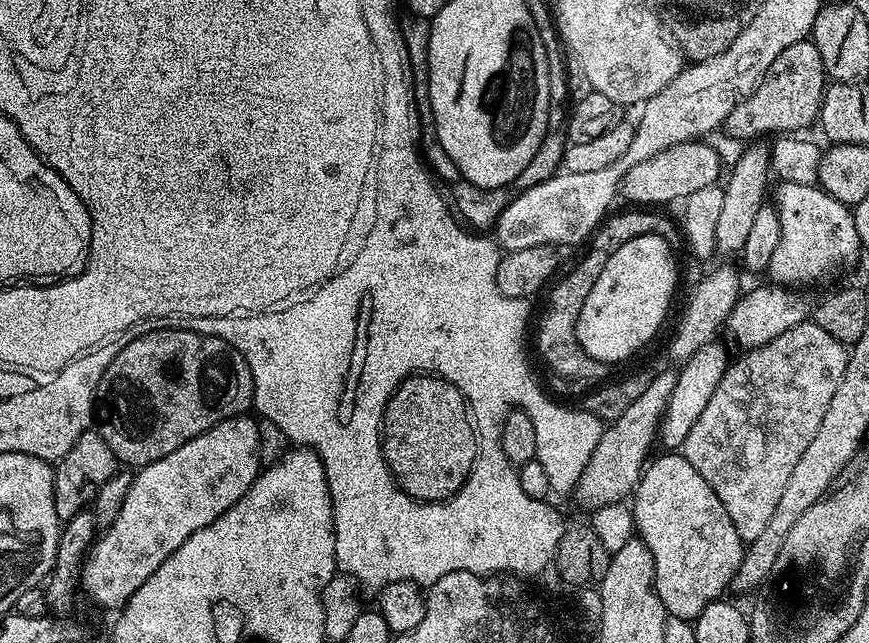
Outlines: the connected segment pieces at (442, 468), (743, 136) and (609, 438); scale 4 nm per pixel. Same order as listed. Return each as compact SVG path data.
M413 374L388 399L382 425L384 460L397 484L412 499L441 503L453 496L468 480L478 444L464 395L448 380Z
M811 39L794 42L794 46L782 50L770 70L758 82L758 86L744 100L730 110L723 122L723 127L736 140L745 142L764 138L767 132L775 134L800 134L803 128L817 123L820 104L824 100L826 73L822 66L822 54L818 54L818 46Z
M673 371L653 375L650 385L641 397L630 404L618 419L604 429L598 446L587 462L575 488L576 498L588 508L602 508L614 504L625 497L627 499L636 489L637 482L646 467L649 452L658 438L660 418L664 416L666 404L676 385Z

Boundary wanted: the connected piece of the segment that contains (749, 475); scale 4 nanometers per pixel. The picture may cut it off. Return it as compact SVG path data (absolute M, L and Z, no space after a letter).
M811 322L794 326L770 343L745 351L737 360L735 357L722 382L718 382L718 390L714 390L710 402L706 402L706 410L698 414L698 422L694 422L690 434L686 434L682 455L710 482L710 490L714 490L722 506L726 506L726 514L730 514L730 522L734 522L734 530L738 530L741 540L751 542L758 538L766 522L770 522L770 514L774 514L782 490L786 490L786 482L790 482L790 473L798 466L814 434L818 434L818 425L830 407L830 398L834 398L842 374L846 374L848 353L846 345L826 334L822 326Z

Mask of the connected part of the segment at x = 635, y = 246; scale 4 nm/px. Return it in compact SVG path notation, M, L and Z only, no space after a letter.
M646 234L630 238L630 242L608 255L606 267L596 276L582 314L578 314L576 337L586 354L615 366L619 360L630 359L659 334L676 292L676 260L672 252L673 245L661 236Z

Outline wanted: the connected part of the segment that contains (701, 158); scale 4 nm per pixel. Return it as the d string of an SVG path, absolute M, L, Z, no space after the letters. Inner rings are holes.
M703 139L688 140L638 162L638 166L631 168L624 176L622 196L632 206L660 206L656 204L668 204L671 200L683 202L690 194L717 183L721 179L720 170L722 163L715 149Z

